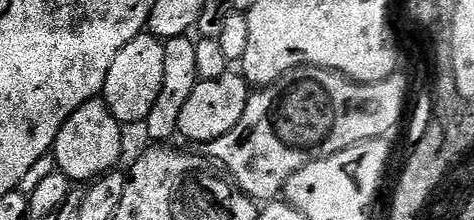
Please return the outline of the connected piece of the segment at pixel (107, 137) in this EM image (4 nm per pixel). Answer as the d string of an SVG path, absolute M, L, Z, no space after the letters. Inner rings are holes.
M105 98L89 99L80 105L80 109L76 109L76 113L72 113L72 117L68 117L68 121L64 121L56 137L52 154L57 170L75 184L89 184L101 179L119 166L118 162L122 159L122 131L123 124L108 109Z

